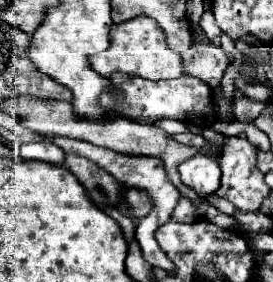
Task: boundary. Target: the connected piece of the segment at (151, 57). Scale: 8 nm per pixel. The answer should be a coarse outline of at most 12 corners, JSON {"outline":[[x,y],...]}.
{"outline":[[151,17],[111,27],[109,49],[91,55],[103,77],[159,81],[183,75]]}

